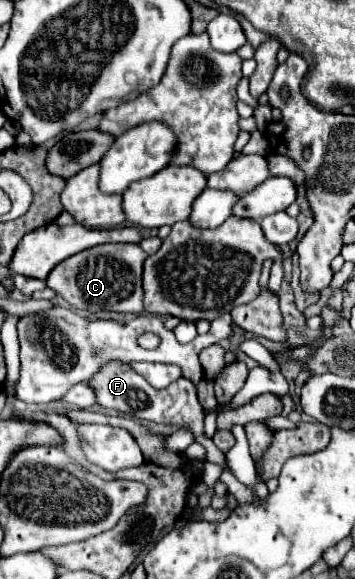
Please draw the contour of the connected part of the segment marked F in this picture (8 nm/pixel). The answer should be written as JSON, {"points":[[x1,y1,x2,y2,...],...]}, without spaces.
{"points":[[110,361,88,383,90,383,90,387,94,387,98,405,102,405,106,409,114,409,114,411,120,411,120,413,136,417,136,419,146,419,146,421,154,421,154,423,168,423,168,425,180,425,180,427,192,429,196,441,206,447,208,461,224,465,224,453,210,439,204,437,202,405,198,403,194,383,190,383,188,379,180,377,178,381,170,383,166,389,154,389,146,379,142,379,142,375,132,371,132,367,128,363]]}

